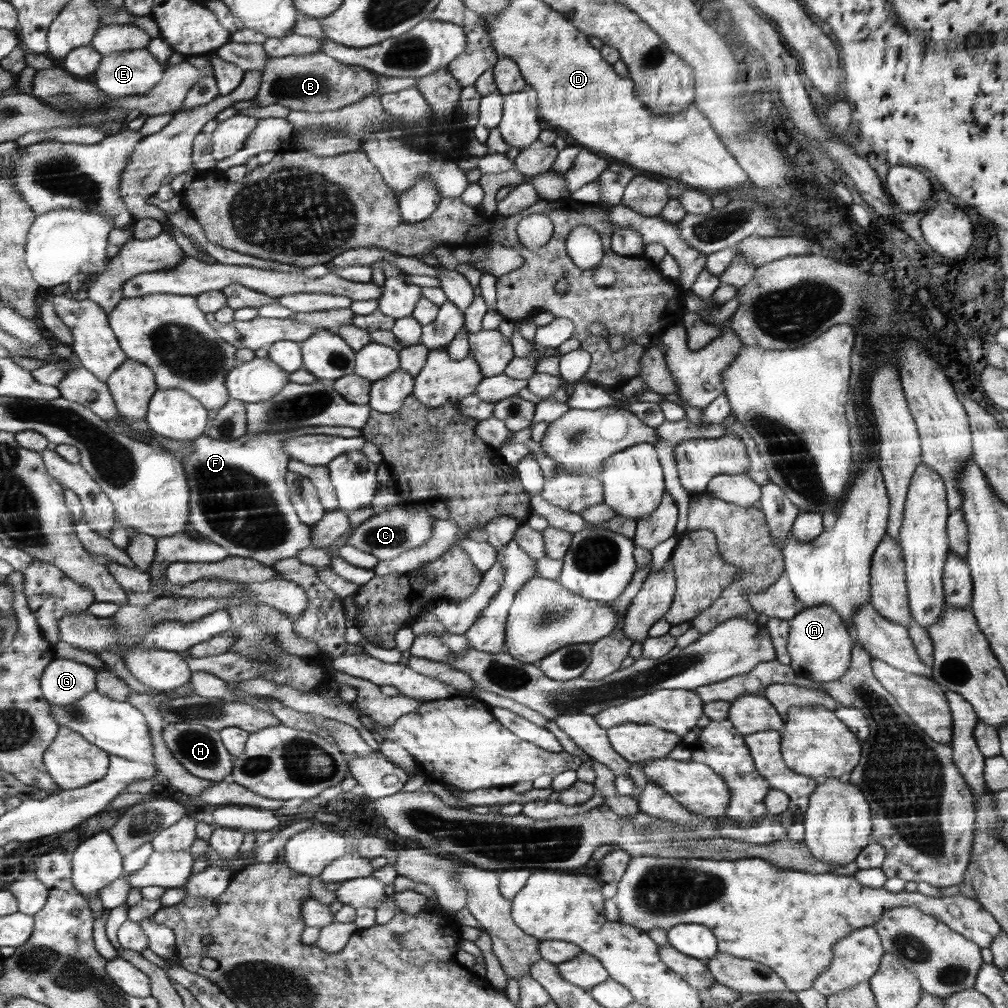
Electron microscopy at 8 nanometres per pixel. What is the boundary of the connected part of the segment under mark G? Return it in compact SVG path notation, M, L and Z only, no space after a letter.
M57 658L42 679L46 699L58 706L70 706L97 689L99 672L74 659Z

